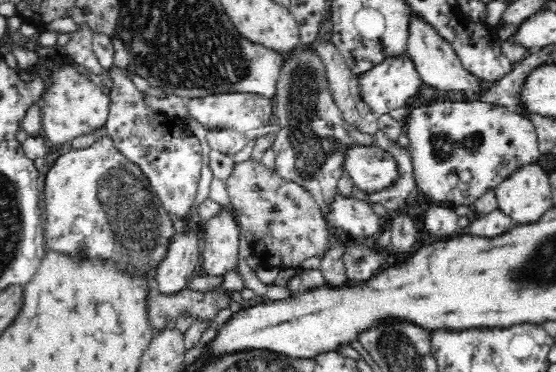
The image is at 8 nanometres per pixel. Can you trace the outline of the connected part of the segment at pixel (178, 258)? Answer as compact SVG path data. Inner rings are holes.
M176 222L174 238L168 243L164 260L154 270L156 288L173 293L185 288L186 282L199 272L201 262L198 230Z

